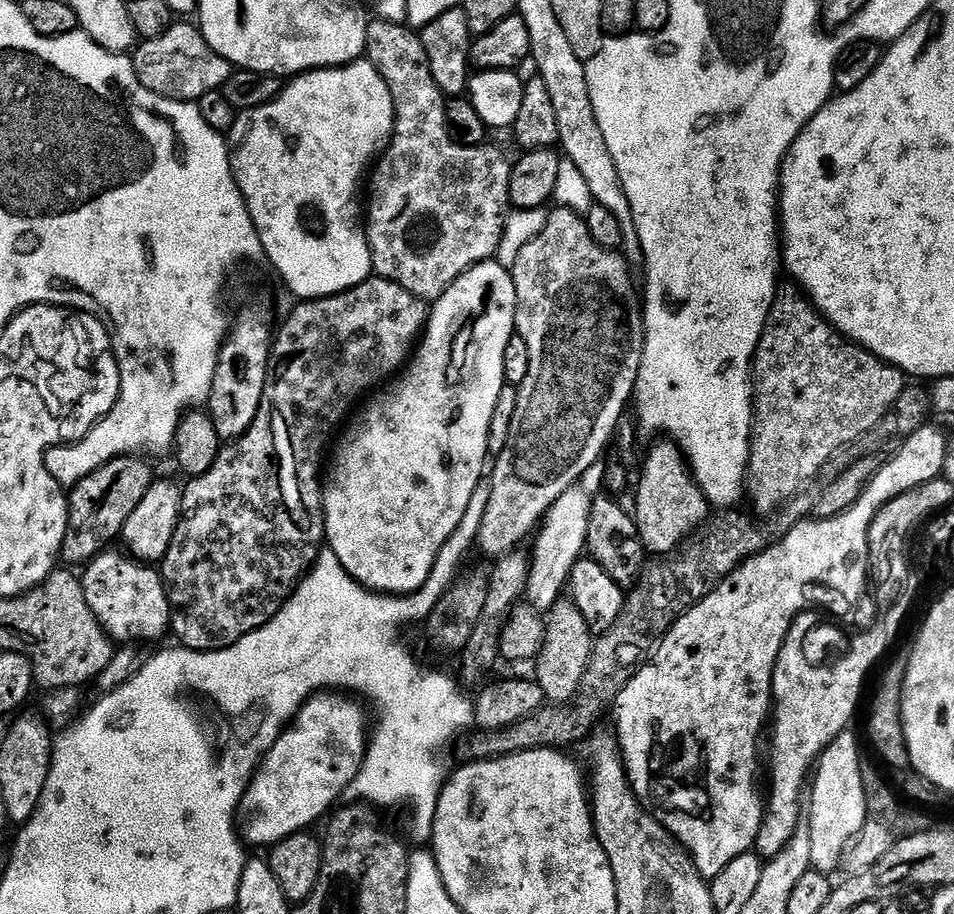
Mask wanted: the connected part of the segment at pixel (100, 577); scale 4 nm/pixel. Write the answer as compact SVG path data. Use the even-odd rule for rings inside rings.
M105 550L93 560L88 561L83 569L82 583L86 602L90 610L99 622L106 629L109 636L116 642L136 642L132 640L156 640L164 631L169 631L170 625L174 620L174 609L166 587L166 581L159 571L151 563L136 559L127 551L112 552Z

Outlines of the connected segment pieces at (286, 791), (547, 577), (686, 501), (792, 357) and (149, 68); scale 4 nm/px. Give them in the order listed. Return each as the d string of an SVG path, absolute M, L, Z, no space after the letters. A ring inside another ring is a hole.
M344 694L313 695L276 739L242 801L242 836L249 845L275 846L287 836L311 829L315 820L337 807L336 799L338 802L354 782L364 764L370 736L364 733L363 710L347 698Z
M584 484L572 485L561 493L559 499L553 501L551 507L543 515L539 530L535 535L534 552L532 551L530 577L527 595L548 610L559 599L561 588L566 584L569 570L577 563L587 547L590 533L594 494Z
M666 442L653 448L648 456L648 461L644 464L644 473L640 476L640 490L636 500L636 512L634 519L638 529L638 536L643 541L649 553L666 552L662 554L672 554L677 551L676 543L683 538L687 532L692 532L708 516L710 505L707 496L704 495L700 485L696 483L691 467L684 455L680 451L680 445L675 442Z
M777 295L776 302L772 306L772 312L768 316L768 327L764 337L760 339L760 347L756 349L754 368L758 373L755 381L755 401L754 401L754 441L752 457L756 459L756 476L759 476L760 496L768 496L779 509L785 502L799 497L805 491L806 486L813 483L822 466L825 466L836 452L840 452L844 447L852 444L855 440L862 438L868 433L875 433L876 427L883 425L889 419L890 413L895 409L899 401L899 396L906 387L905 373L886 360L881 360L873 352L866 348L861 348L859 344L852 343L847 336L840 335L827 320L821 316L815 304L811 300L800 296Z
M173 23L166 34L153 40L144 40L135 49L132 64L135 65L141 82L151 92L157 92L169 100L185 102L200 102L203 96L208 96L211 92L219 93L234 73L231 62L209 46L195 23Z

